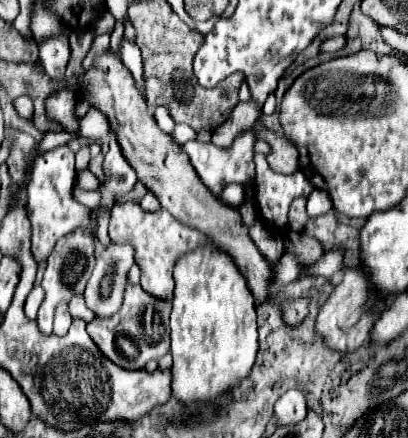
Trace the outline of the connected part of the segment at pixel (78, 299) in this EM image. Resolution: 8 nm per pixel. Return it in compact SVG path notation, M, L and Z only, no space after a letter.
M81 294L71 298L71 302L69 302L69 310L71 310L71 316L73 316L73 318L81 318L81 320L85 320L85 322L91 322L91 320L95 318L93 310L89 310L89 308L85 306L85 300L83 300Z

